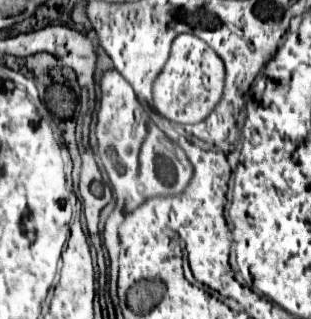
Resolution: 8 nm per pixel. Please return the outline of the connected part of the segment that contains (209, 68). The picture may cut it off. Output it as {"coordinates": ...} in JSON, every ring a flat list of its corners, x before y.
{"coordinates":[[177,35,171,45,171,55,153,83,153,109,175,123,199,123,219,103,223,79,223,61,205,41,195,35]]}

